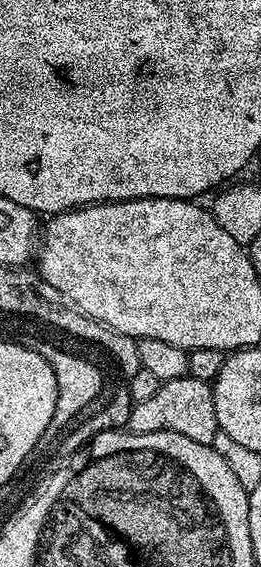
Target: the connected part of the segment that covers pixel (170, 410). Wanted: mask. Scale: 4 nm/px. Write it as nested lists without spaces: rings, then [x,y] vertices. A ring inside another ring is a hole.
[[[190,375],[181,379],[164,381],[149,399],[141,399],[130,406],[125,425],[133,433],[153,431],[177,431],[196,443],[212,444],[220,433],[217,423],[217,407],[213,407],[213,391],[208,382],[193,379]]]

